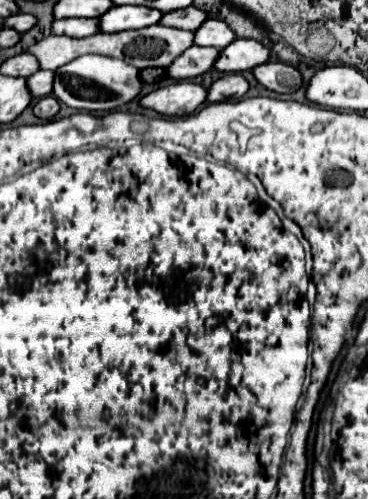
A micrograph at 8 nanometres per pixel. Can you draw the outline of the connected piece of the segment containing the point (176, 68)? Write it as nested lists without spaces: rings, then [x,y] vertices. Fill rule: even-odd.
[[[194,45],[188,51],[184,51],[184,55],[180,55],[180,59],[176,59],[176,63],[172,63],[172,67],[168,67],[166,71],[168,77],[172,79],[192,79],[208,73],[218,57],[220,57],[220,49]]]

